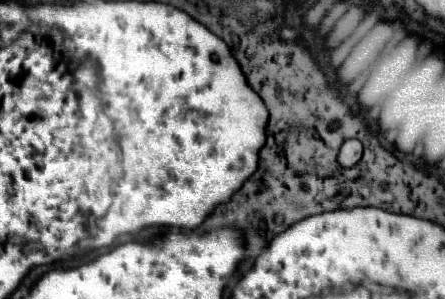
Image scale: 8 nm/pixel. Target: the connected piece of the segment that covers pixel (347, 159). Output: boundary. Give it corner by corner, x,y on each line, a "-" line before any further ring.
345,140
337,160
339,160
341,166
351,168
351,166
355,166
361,160
361,154
363,154
363,144
359,140

